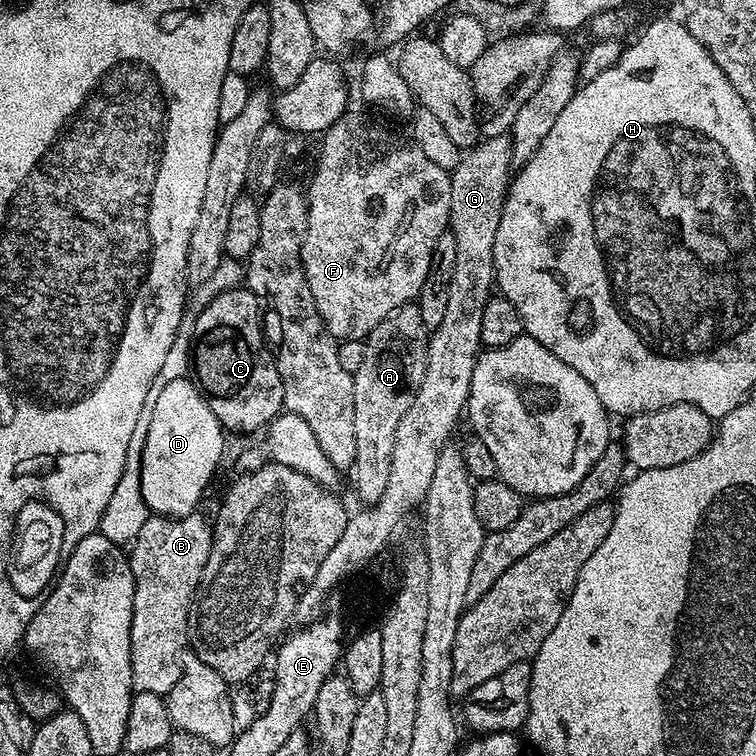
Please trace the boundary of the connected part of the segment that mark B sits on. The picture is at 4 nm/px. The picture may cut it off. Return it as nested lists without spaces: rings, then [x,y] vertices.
[[[152,514],[149,515],[146,526],[142,526],[142,530],[138,530],[138,538],[130,545],[130,559],[132,562],[132,573],[134,574],[134,614],[132,615],[132,625],[130,626],[130,654],[132,655],[132,687],[136,692],[149,692],[150,694],[167,697],[168,691],[174,686],[174,682],[178,682],[178,678],[180,677],[180,665],[178,661],[181,654],[185,652],[190,644],[190,613],[194,608],[196,587],[200,585],[202,570],[210,558],[212,529],[213,525],[209,521],[207,524],[200,517],[200,514],[181,516],[179,518],[169,518]]]

